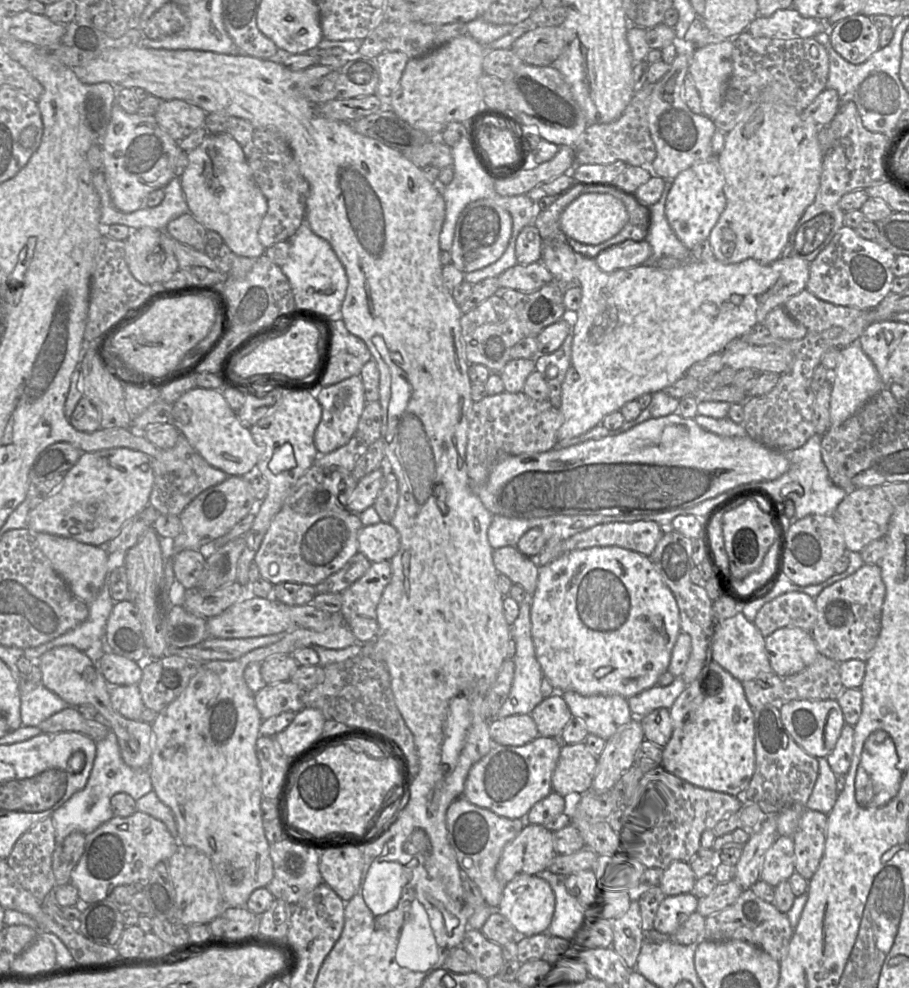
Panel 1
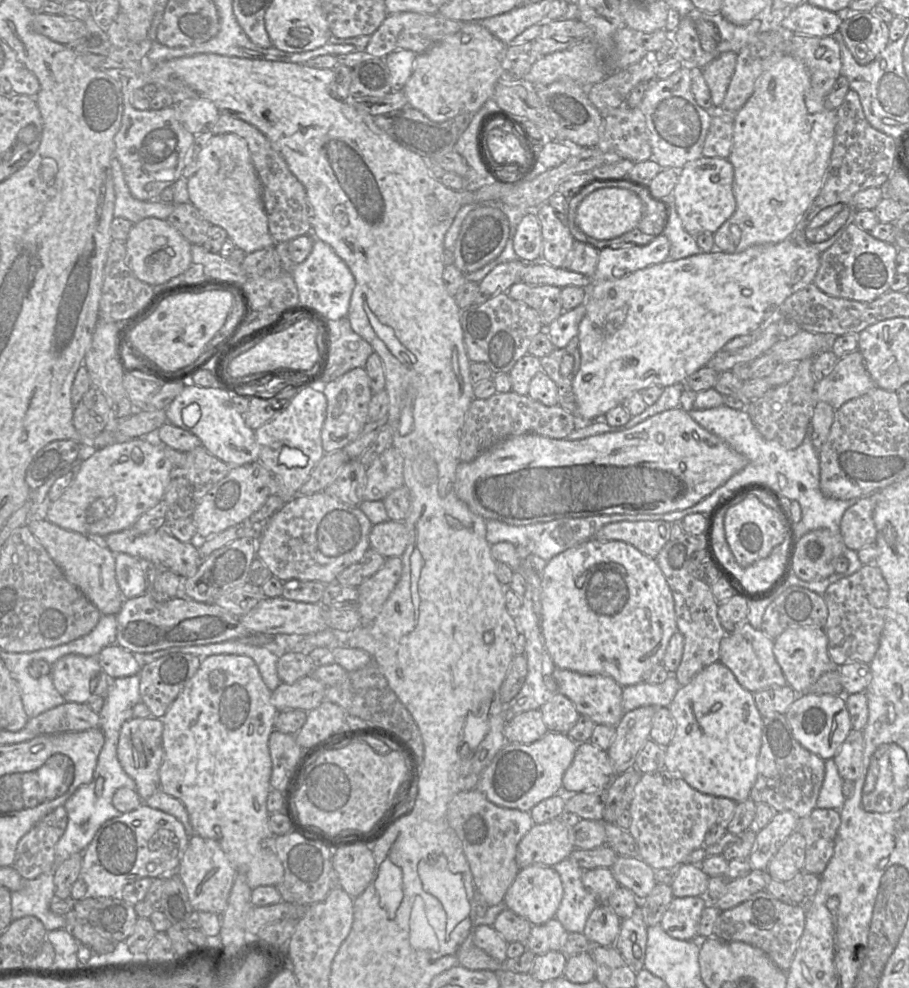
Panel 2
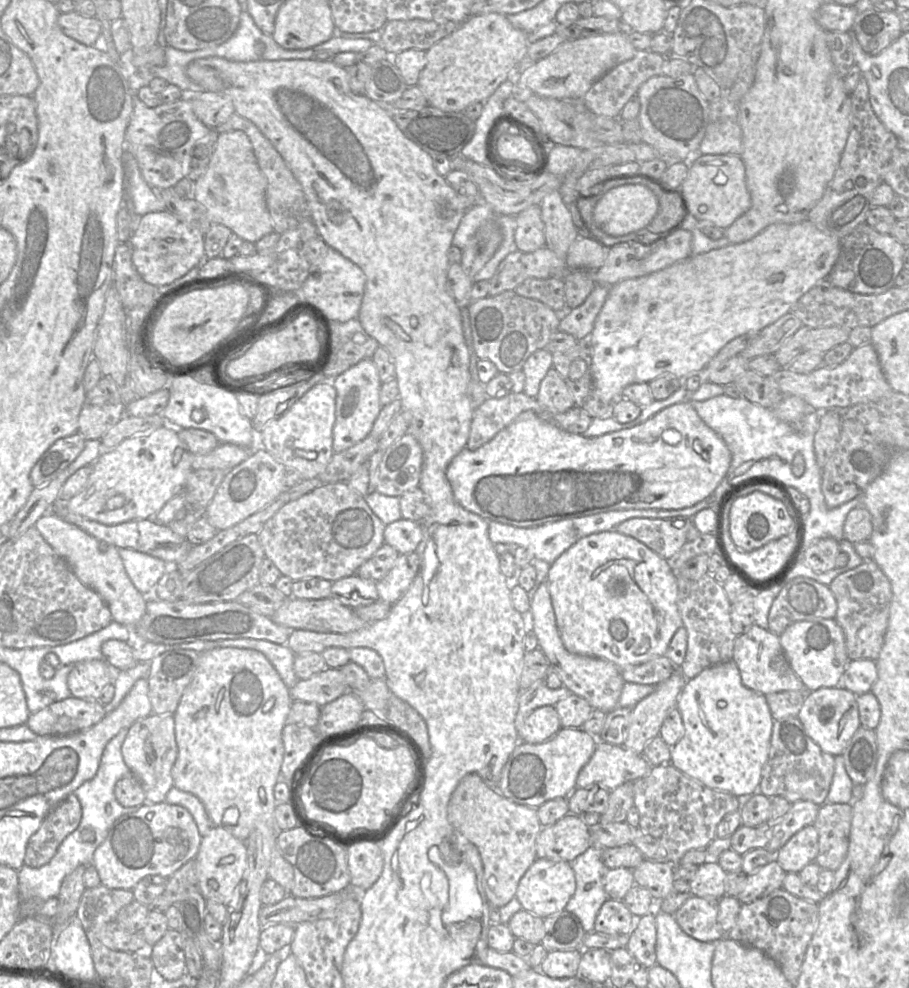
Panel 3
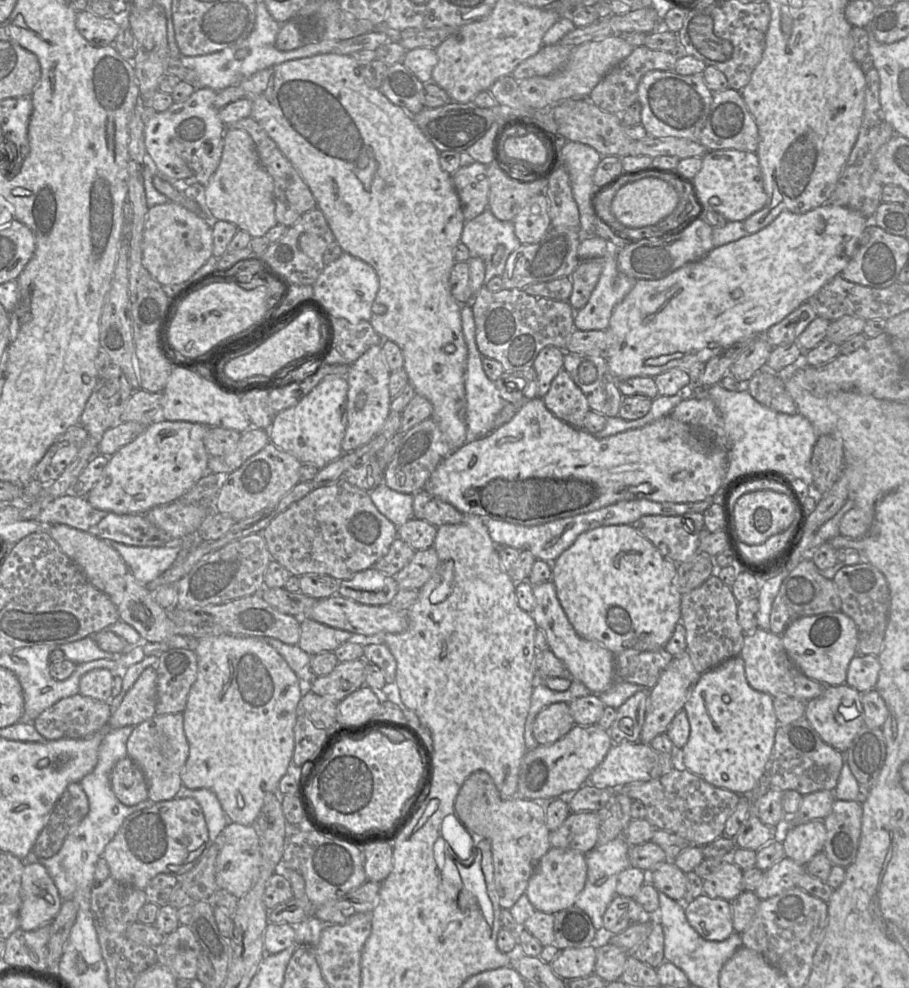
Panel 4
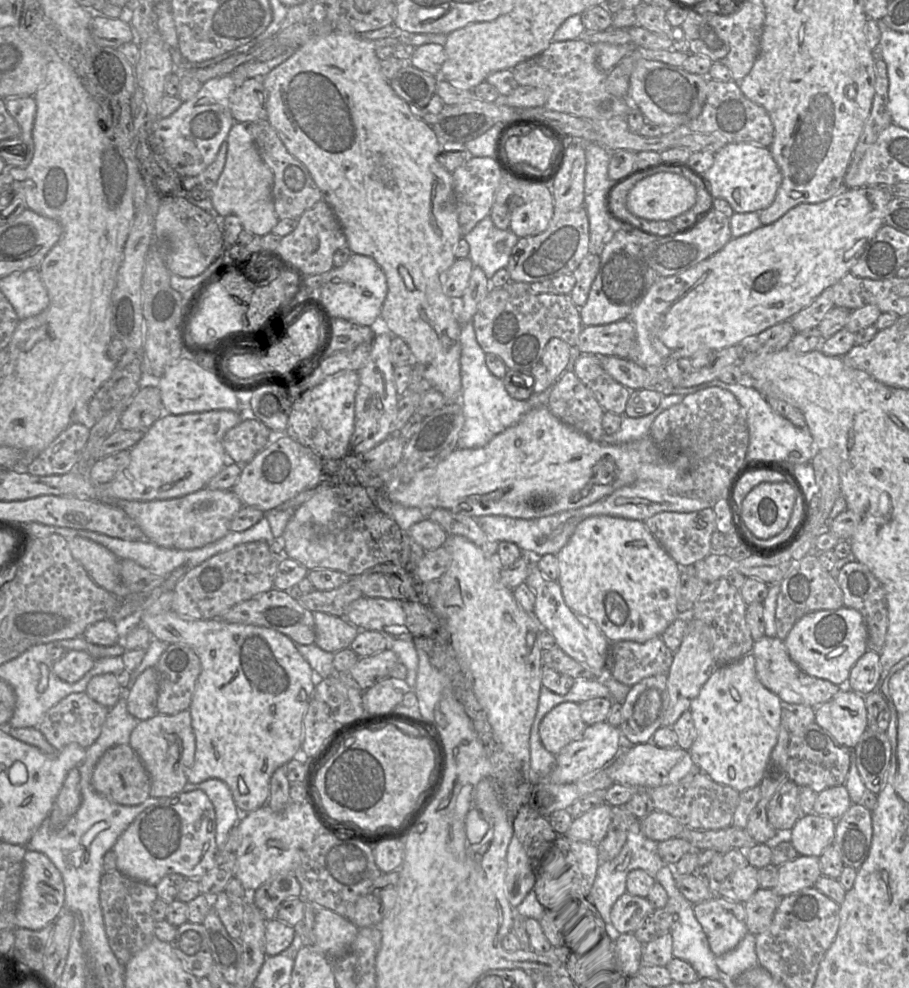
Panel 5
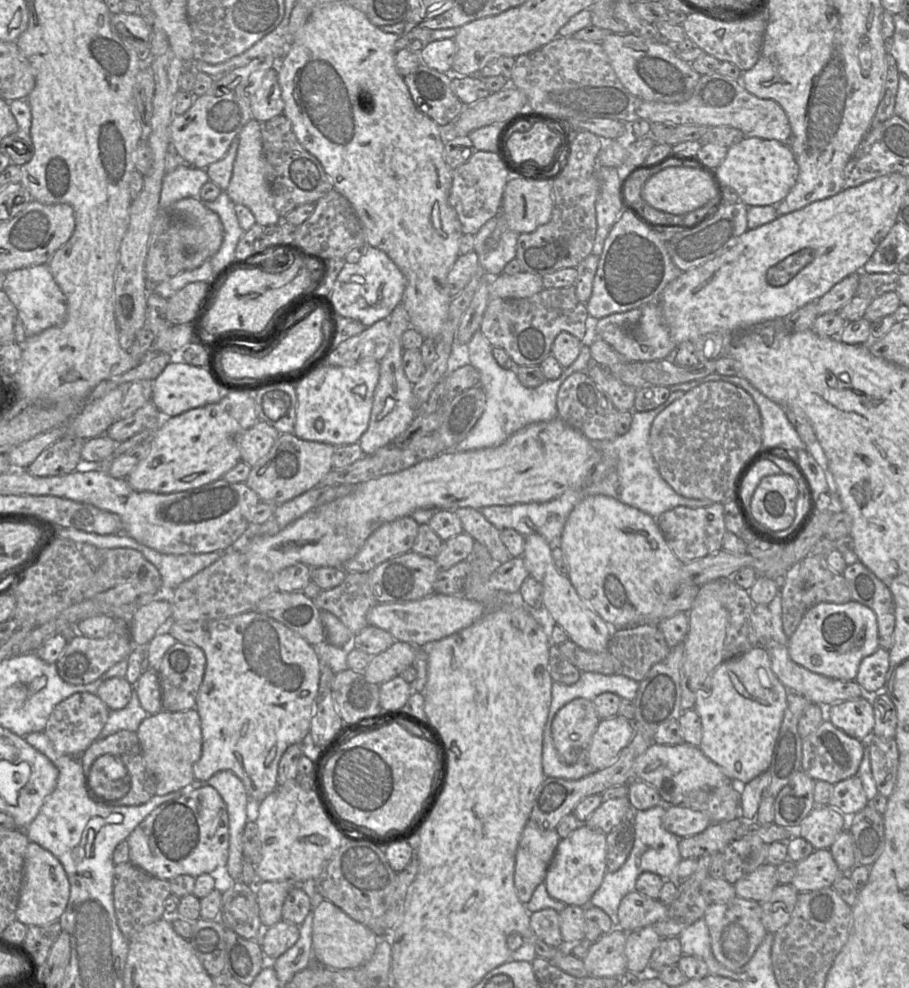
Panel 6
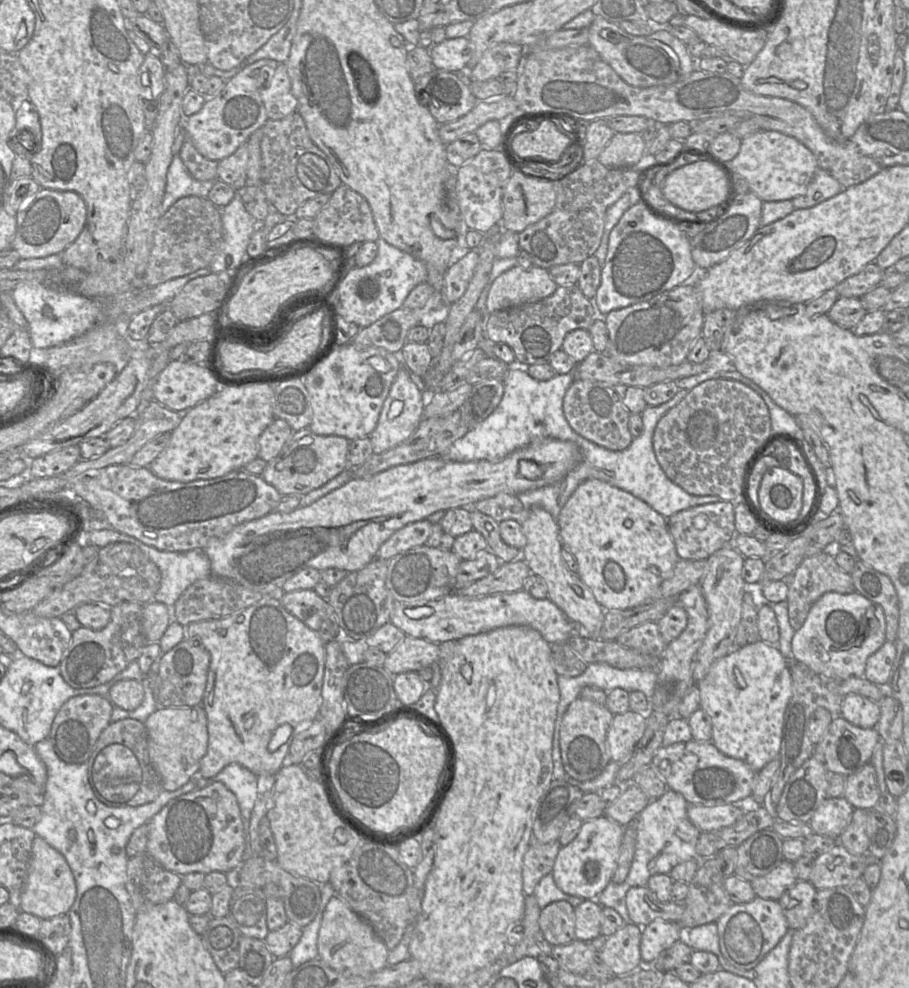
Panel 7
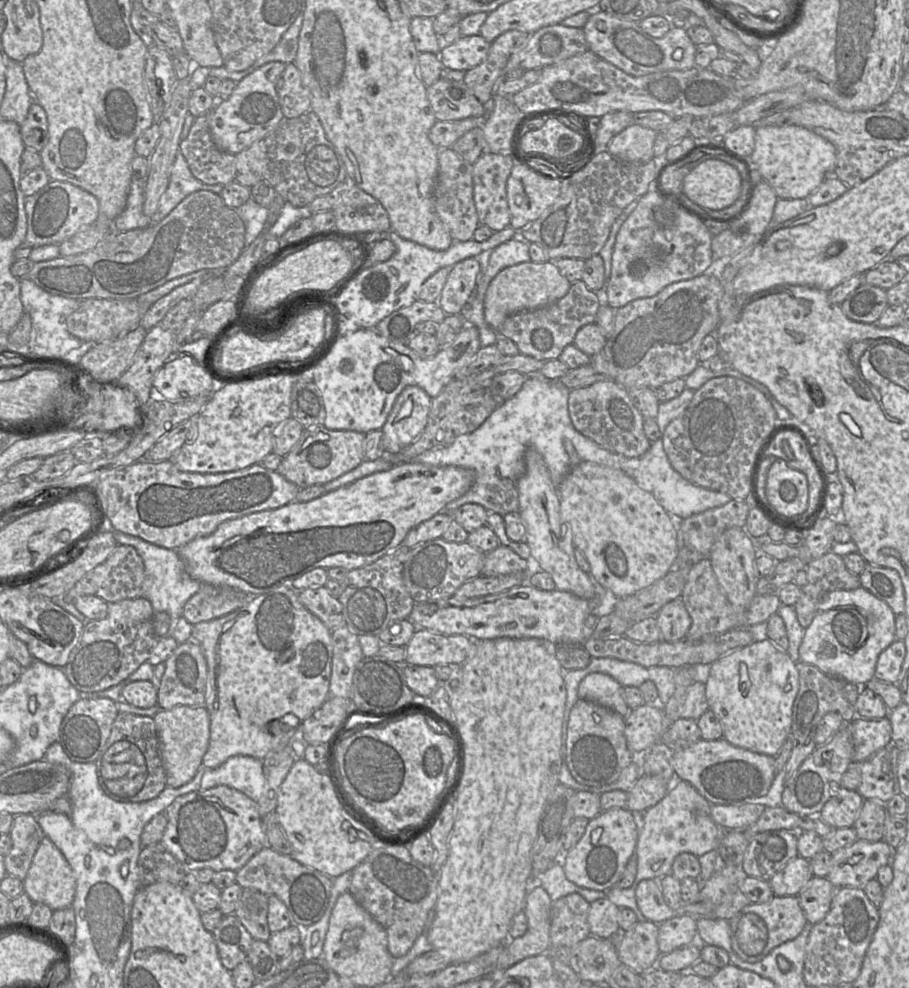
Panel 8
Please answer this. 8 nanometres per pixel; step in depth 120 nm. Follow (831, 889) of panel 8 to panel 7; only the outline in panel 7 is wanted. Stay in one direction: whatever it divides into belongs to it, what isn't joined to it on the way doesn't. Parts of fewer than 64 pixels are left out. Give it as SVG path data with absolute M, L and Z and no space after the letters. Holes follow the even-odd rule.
M797 881L778 900L789 929L803 928L813 914L817 889L811 882Z

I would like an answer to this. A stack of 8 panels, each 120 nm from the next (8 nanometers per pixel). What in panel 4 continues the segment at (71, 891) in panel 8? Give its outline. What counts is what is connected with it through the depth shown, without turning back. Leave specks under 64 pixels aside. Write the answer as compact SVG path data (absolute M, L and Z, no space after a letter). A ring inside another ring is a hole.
M40 863L26 864L21 881L21 908L19 928L32 931L45 924L50 924L60 911L62 898L46 868Z

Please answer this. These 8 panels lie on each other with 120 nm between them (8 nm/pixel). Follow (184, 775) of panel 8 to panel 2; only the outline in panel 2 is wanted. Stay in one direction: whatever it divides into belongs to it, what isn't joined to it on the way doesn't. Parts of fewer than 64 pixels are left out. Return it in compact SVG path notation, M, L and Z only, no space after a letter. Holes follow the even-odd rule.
M150 716L148 718L130 718L120 730L117 757L123 770L136 783L136 791L144 802L160 789L159 770L164 757L163 722Z

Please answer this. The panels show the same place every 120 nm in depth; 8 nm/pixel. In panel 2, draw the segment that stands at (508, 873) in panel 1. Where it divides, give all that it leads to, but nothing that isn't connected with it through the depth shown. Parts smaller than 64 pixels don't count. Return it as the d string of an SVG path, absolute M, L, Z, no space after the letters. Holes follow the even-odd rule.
M557 818L544 823L534 824L518 844L516 862L519 868L523 869L530 865L553 867L568 858L575 849L572 827Z

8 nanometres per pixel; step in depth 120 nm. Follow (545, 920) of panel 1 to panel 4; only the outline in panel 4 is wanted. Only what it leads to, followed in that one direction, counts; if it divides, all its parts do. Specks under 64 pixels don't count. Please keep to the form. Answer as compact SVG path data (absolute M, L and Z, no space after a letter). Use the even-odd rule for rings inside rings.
M551 847L540 859L530 877L525 894L536 911L556 914L574 906L576 898L585 886L586 878L585 854L576 850Z

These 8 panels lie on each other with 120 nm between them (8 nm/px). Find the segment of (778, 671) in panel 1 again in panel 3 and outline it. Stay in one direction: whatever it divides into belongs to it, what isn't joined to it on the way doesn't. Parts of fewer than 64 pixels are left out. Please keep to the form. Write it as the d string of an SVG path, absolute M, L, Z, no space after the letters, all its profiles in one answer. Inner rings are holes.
M814 619L791 624L780 636L781 646L788 662L803 682L806 691L839 686L850 659L845 636L835 619Z

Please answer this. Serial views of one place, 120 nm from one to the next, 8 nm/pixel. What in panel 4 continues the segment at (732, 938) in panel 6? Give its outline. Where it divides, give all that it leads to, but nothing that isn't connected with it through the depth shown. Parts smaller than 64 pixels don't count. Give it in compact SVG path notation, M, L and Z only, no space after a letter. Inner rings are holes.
M702 894L685 903L689 924L708 941L724 941L734 933L731 902Z

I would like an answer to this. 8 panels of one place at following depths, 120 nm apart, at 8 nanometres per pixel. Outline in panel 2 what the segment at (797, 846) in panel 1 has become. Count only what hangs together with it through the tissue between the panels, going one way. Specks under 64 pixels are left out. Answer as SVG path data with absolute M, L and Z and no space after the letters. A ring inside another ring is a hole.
M814 808L807 817L800 821L796 831L799 831L806 841L804 872L817 876L821 876L824 872L834 853L840 823L841 817L839 810L821 808Z

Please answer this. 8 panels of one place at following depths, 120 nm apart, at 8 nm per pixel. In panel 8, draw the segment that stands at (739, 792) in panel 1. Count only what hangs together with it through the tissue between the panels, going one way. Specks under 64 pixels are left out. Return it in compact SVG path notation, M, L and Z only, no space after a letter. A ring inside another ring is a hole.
M768 638L715 660L705 683L707 703L720 720L723 738L734 746L768 756L776 756L790 736L792 707L798 690L796 663Z

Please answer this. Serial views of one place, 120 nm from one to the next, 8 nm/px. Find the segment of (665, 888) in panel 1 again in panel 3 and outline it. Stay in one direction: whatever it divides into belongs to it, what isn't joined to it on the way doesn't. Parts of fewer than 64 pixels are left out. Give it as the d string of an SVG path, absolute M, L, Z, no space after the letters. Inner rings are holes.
M707 860L698 866L696 874L689 881L692 894L719 900L725 895L726 876L717 860Z

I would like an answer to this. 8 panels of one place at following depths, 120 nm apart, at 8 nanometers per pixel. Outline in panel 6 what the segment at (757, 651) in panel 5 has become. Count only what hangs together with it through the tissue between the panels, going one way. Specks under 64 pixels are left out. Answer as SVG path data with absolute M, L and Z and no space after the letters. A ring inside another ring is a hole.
M772 643L764 646L767 649L771 661L771 669L779 681L788 689L804 696L811 703L821 707L842 702L844 700L868 697L864 689L855 680L839 680L814 673L803 666L795 663L789 656L787 645Z

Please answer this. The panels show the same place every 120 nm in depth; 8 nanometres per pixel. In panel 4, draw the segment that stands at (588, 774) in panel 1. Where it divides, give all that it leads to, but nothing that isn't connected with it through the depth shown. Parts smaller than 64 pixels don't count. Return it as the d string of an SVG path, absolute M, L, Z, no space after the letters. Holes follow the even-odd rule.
M613 743L603 761L592 771L588 782L599 788L618 789L633 782L659 778L674 769L674 755L654 750L648 743Z

